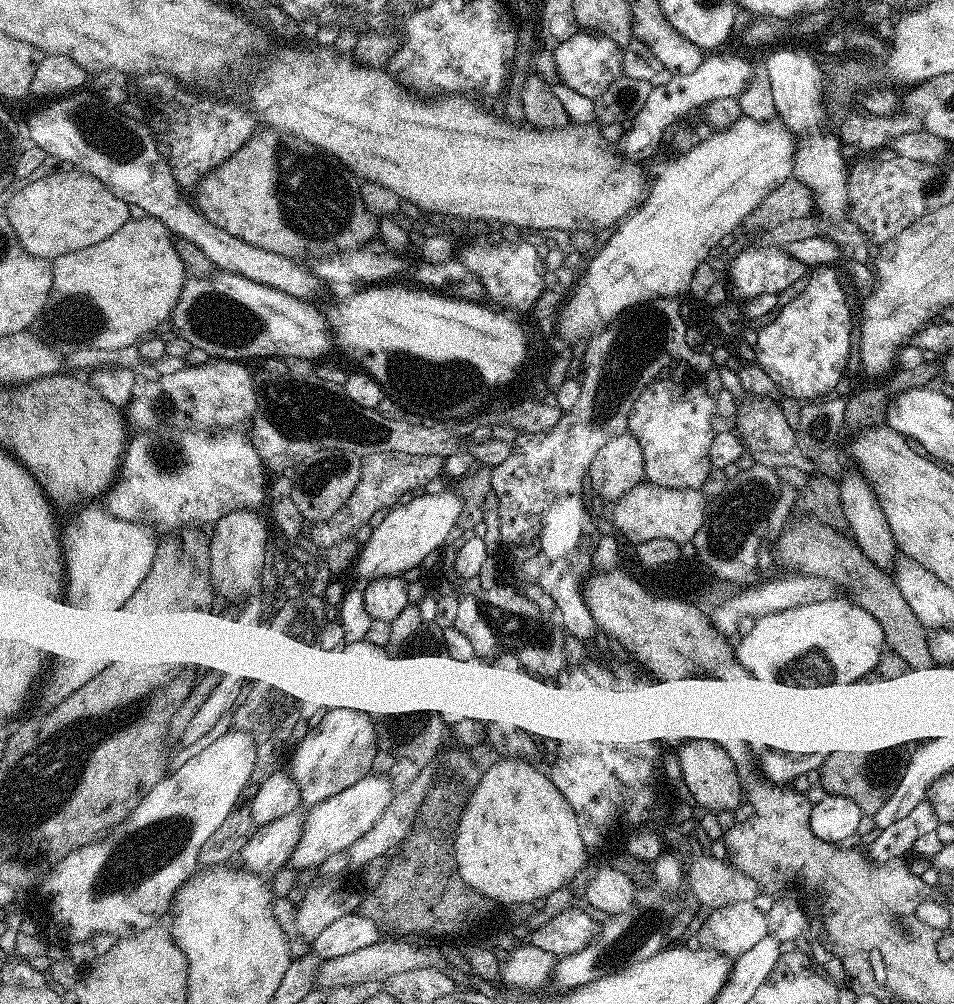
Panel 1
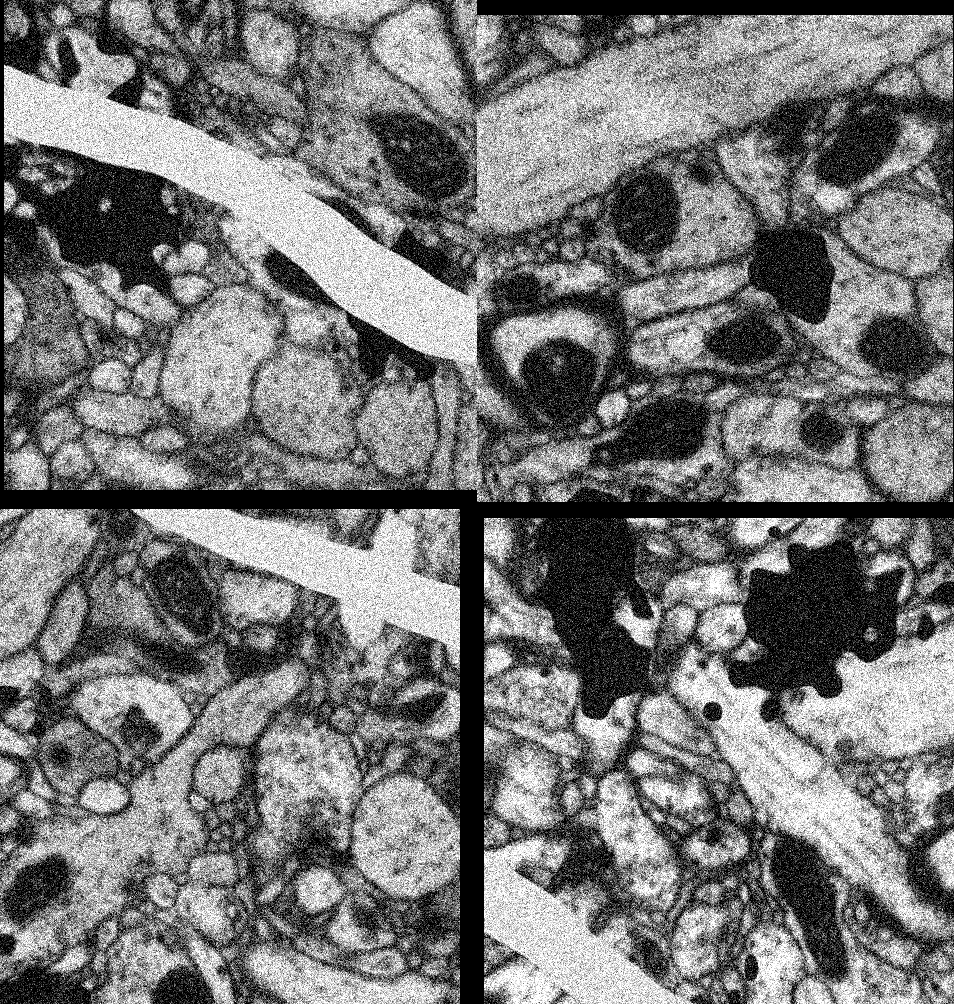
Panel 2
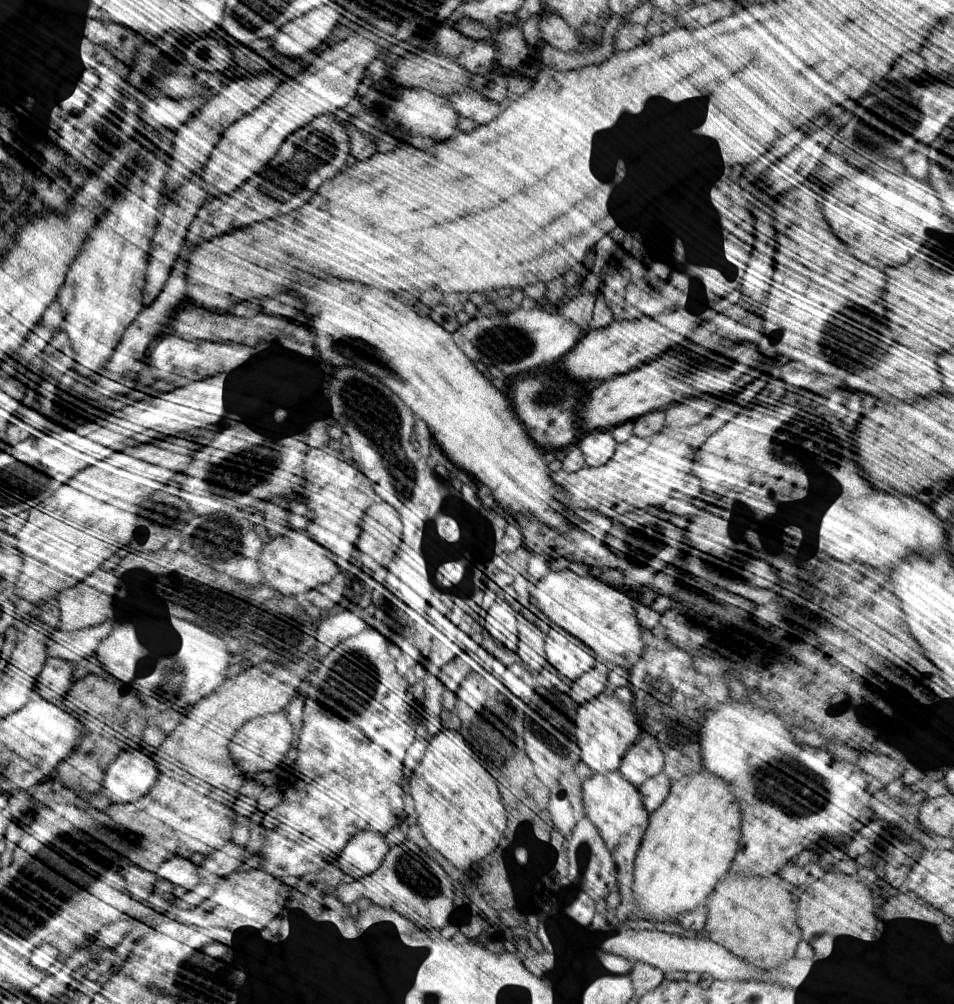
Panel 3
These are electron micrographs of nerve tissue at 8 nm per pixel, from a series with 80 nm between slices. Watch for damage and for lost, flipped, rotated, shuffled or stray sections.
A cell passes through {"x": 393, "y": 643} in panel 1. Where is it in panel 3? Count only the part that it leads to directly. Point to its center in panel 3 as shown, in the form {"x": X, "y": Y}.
{"x": 531, "y": 650}

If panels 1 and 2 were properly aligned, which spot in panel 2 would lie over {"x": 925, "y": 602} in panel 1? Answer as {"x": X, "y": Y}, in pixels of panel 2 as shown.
{"x": 27, "y": 677}

